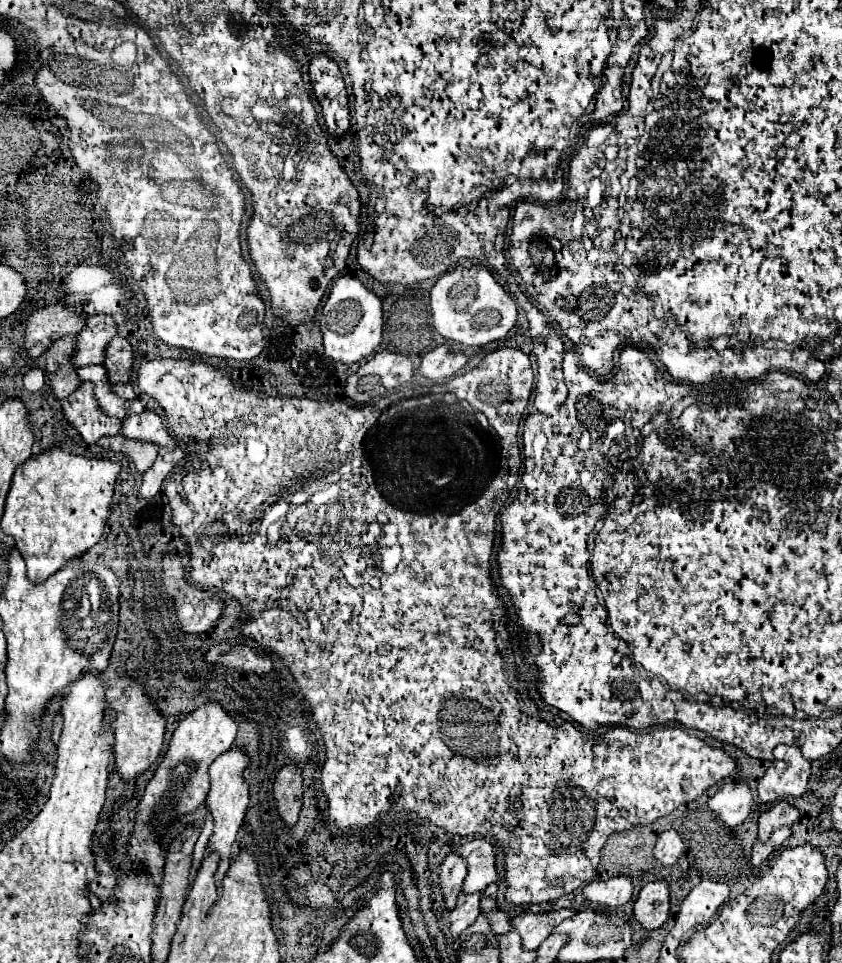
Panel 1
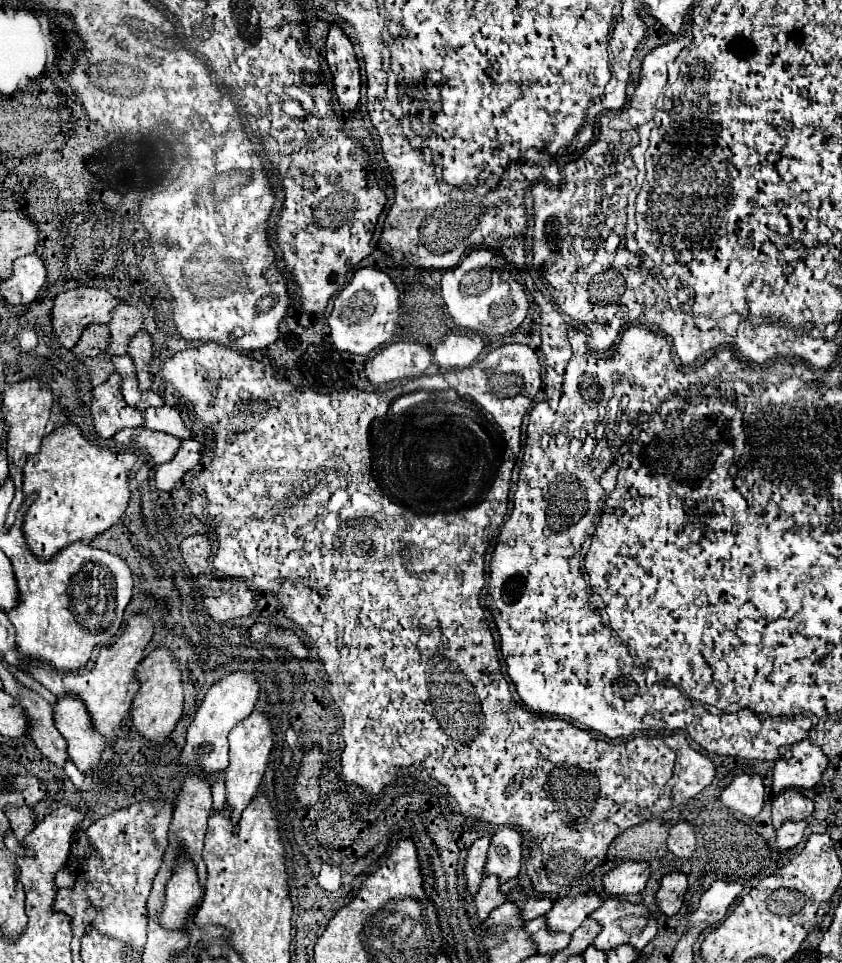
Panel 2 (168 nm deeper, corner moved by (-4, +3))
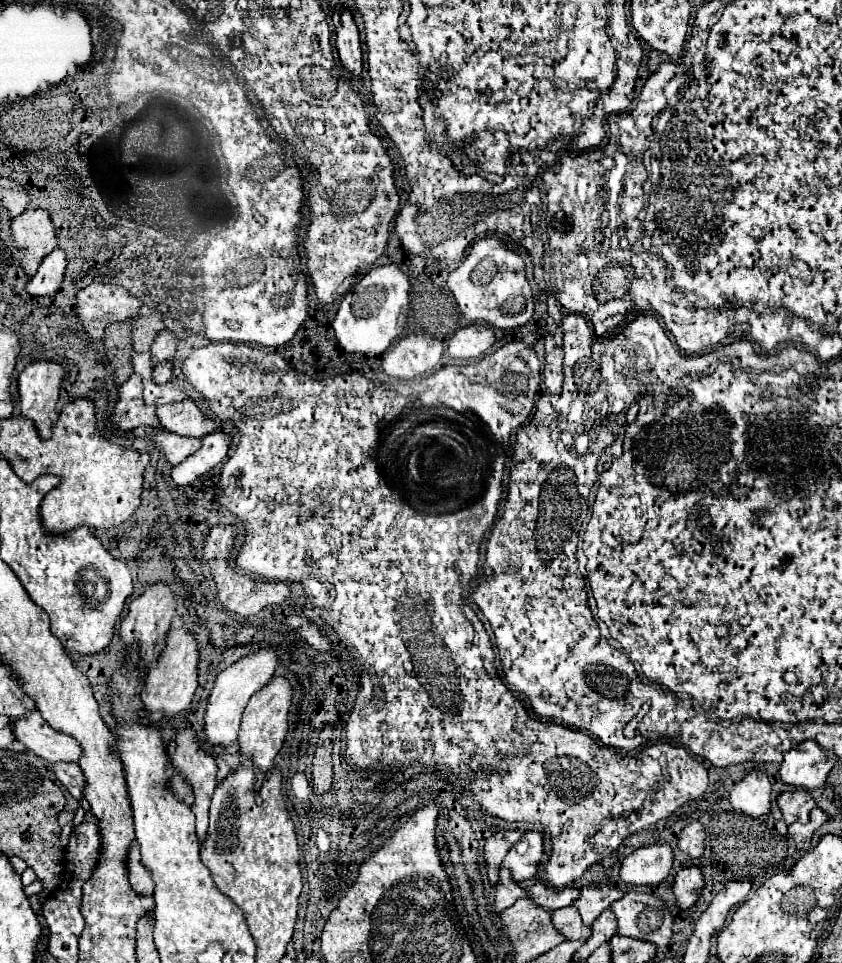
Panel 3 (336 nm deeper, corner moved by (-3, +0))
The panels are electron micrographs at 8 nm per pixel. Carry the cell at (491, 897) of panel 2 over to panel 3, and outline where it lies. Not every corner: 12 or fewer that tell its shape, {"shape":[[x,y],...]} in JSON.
{"shape":[[500,871],[496,885],[494,911],[502,913],[526,891],[508,875]]}

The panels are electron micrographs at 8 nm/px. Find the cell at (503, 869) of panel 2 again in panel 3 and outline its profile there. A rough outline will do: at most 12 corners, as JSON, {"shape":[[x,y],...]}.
{"shape":[[528,831],[500,869],[514,881],[534,877],[542,859],[542,833]]}

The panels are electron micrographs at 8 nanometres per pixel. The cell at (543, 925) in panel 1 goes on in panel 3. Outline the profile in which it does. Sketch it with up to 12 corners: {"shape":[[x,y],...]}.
{"shape":[[584,887],[572,903],[582,923],[594,919],[622,895],[610,887]]}

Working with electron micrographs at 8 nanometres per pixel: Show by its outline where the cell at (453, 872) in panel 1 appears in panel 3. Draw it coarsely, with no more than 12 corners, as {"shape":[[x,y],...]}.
{"shape":[[508,829],[486,839],[484,863],[492,885],[498,865],[520,839],[522,829]]}

